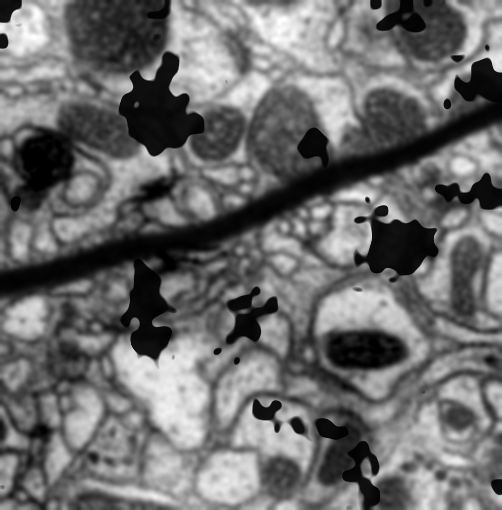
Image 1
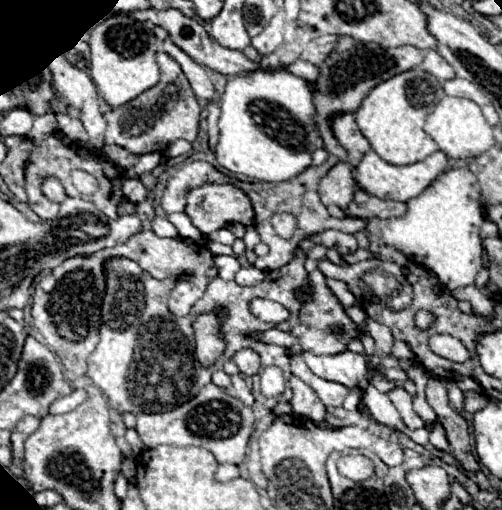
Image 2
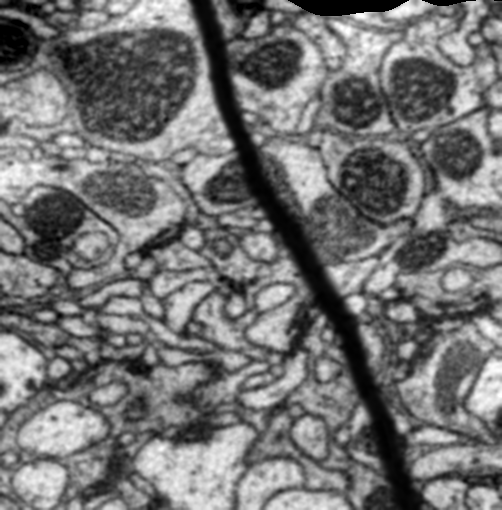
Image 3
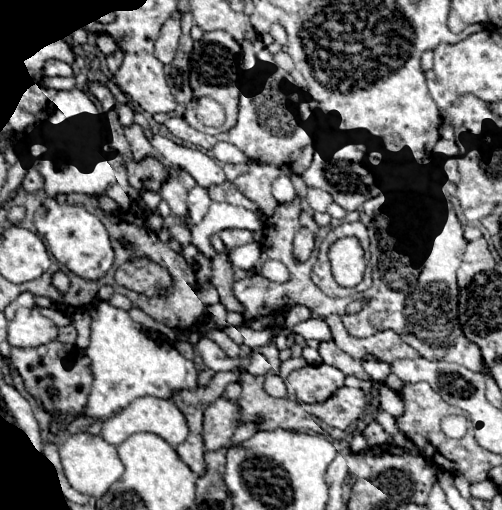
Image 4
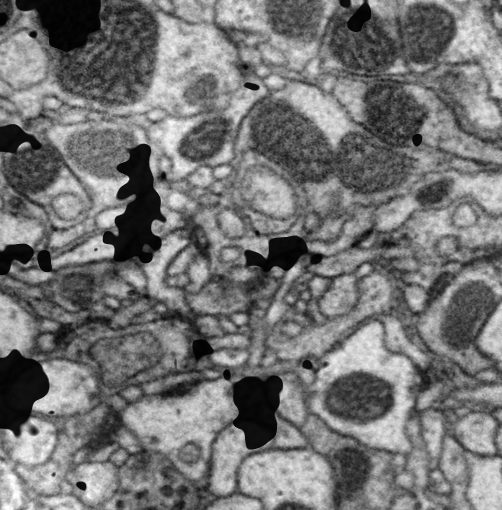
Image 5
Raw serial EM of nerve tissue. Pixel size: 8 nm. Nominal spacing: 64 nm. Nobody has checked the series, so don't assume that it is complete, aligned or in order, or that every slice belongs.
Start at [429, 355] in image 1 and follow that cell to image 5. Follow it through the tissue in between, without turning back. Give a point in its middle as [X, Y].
[361, 392]

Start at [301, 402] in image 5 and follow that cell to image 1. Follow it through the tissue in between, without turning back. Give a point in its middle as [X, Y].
[276, 332]

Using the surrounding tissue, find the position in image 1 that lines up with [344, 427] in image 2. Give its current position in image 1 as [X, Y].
[117, 216]

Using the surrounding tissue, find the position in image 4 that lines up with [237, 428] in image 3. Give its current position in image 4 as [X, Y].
[180, 360]

